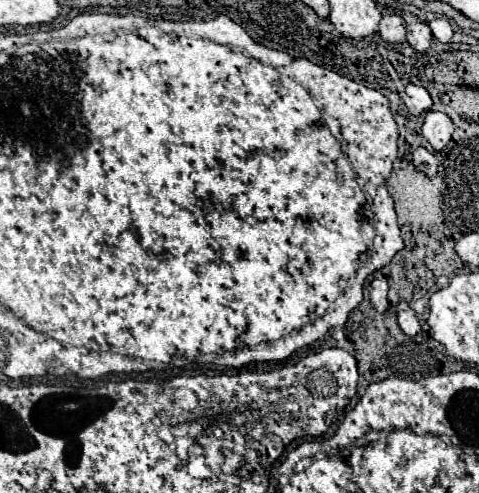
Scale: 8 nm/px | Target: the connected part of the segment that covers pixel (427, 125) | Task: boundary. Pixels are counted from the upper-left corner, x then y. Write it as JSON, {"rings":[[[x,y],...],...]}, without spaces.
{"rings":[[[427,111],[425,115],[425,123],[421,127],[421,133],[423,137],[431,143],[431,147],[435,151],[441,151],[449,141],[451,141],[451,135],[453,135],[453,121],[445,115],[445,113],[439,113],[439,111]]]}

